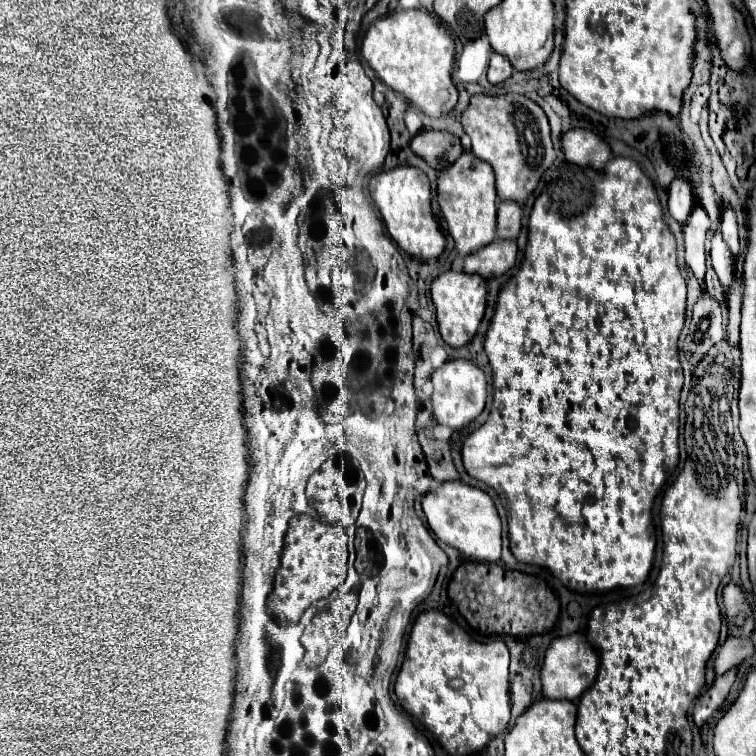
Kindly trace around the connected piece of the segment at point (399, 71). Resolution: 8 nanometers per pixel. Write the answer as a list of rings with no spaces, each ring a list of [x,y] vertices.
[[[397,10],[395,14],[377,18],[365,34],[361,54],[367,60],[367,64],[375,70],[375,74],[389,88],[393,88],[395,92],[405,96],[411,104],[415,104],[427,116],[443,116],[457,104],[457,88],[455,88],[453,78],[451,78],[453,62],[455,62],[455,44],[453,44],[451,34],[441,24],[441,20],[431,16],[429,12],[423,12],[423,10]]]

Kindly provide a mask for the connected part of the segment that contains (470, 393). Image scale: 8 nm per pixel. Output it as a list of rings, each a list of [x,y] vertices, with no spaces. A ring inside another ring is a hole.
[[[463,358],[447,360],[441,368],[437,368],[431,374],[431,382],[433,382],[433,396],[431,396],[433,416],[439,424],[459,430],[483,412],[487,398],[487,380],[481,368],[477,368],[471,360],[463,360]]]

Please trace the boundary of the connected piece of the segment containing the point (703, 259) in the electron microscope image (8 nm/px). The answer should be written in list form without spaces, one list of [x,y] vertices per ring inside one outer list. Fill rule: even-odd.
[[[701,206],[693,208],[693,216],[689,216],[689,224],[683,228],[685,236],[685,260],[691,272],[699,282],[705,278],[707,270],[707,252],[705,252],[705,240],[707,240],[707,230],[711,228],[709,216]]]

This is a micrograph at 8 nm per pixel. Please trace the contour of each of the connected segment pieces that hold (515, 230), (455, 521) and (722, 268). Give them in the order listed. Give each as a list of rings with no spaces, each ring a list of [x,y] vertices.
[[[505,200],[499,204],[499,214],[497,214],[497,236],[515,240],[521,230],[521,206],[513,200]]]
[[[443,482],[423,498],[423,512],[433,534],[477,562],[501,560],[501,520],[493,500],[479,488],[461,482]]]
[[[717,230],[711,238],[711,264],[713,264],[713,270],[719,278],[721,290],[727,298],[729,290],[731,290],[731,282],[733,282],[733,260],[727,252],[727,244],[721,238],[721,230]]]

